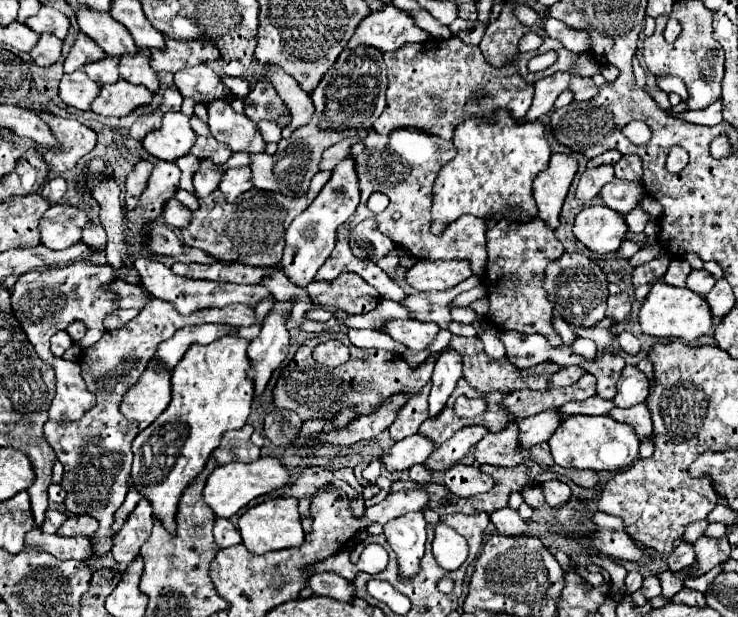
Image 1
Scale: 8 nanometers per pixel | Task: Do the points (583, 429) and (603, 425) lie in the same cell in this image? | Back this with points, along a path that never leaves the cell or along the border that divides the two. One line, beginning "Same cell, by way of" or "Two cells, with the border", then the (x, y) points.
Same cell, by way of (593, 431)

